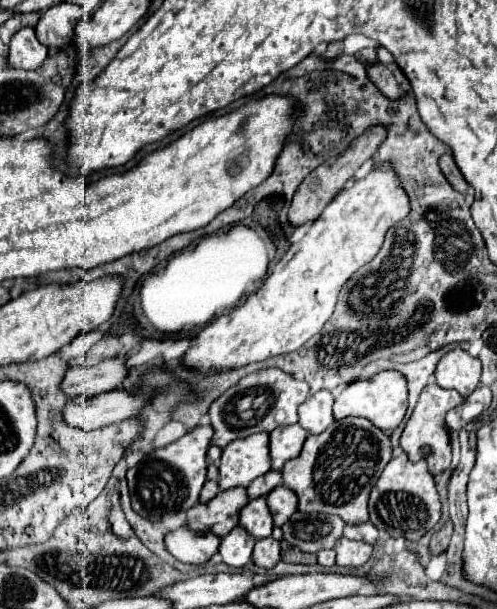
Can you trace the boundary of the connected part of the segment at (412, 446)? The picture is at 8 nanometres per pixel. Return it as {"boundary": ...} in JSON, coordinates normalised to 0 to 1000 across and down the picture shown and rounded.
{"boundary":[[[861,631],[841,654],[841,663],[825,683],[825,690],[813,700],[813,709],[805,716],[805,732],[809,739],[821,745],[821,752],[829,759],[841,755],[857,755],[861,759],[861,772],[869,778],[885,778],[905,765],[909,755],[909,736],[905,736],[905,716],[901,716],[901,703],[893,696],[893,683],[918,670],[922,663],[930,663],[930,650],[913,640],[897,640],[885,637],[881,631]]]}

